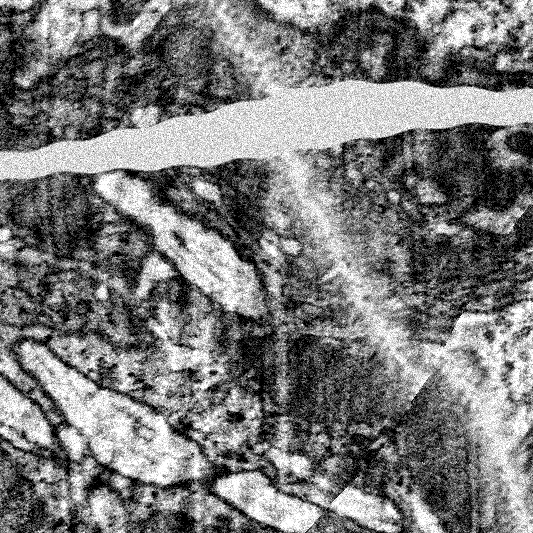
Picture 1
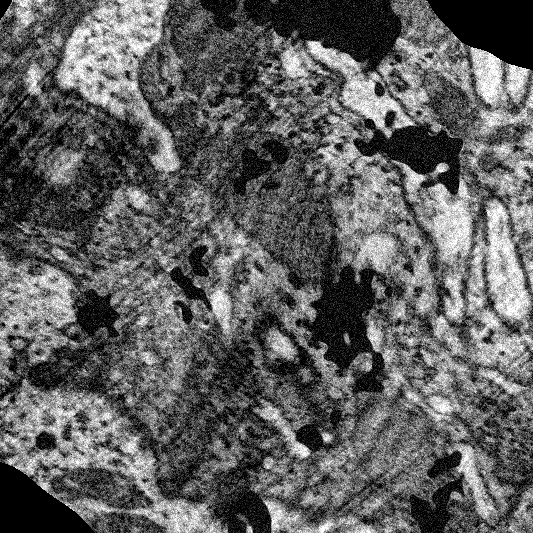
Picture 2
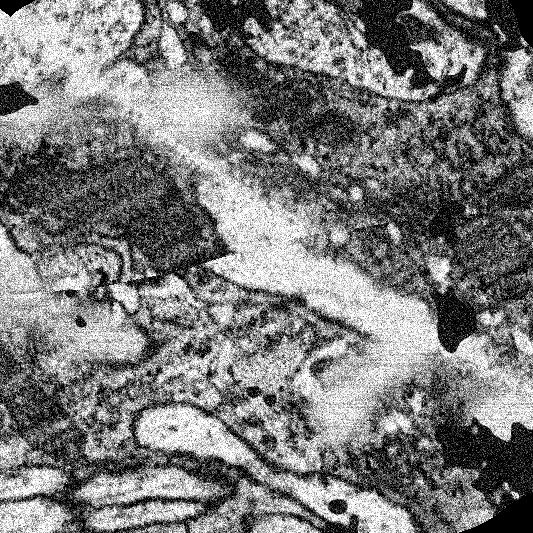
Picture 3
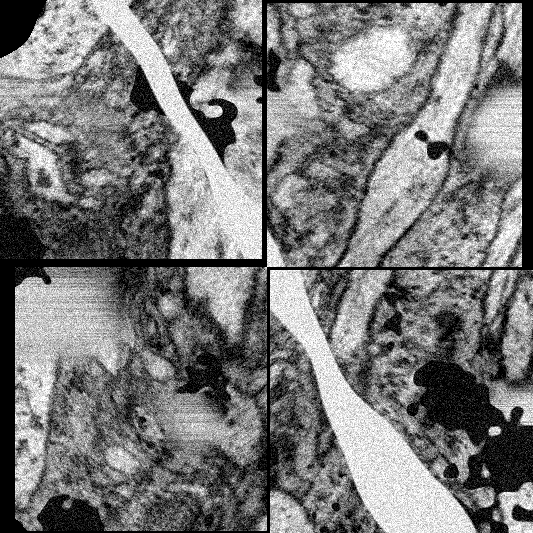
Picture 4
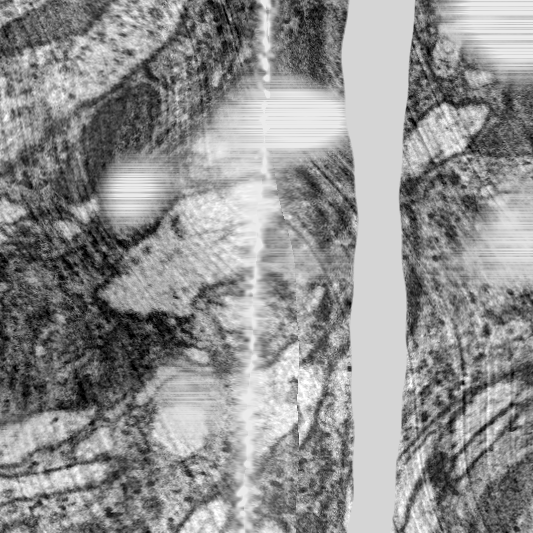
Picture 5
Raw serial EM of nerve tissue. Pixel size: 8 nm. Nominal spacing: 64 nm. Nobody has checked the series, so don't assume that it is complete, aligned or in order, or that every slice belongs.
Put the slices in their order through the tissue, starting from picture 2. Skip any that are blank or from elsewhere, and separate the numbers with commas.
2, 1, 3, 5, 4

